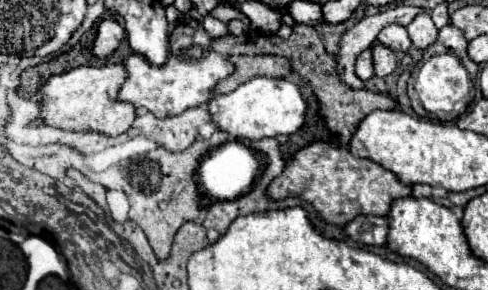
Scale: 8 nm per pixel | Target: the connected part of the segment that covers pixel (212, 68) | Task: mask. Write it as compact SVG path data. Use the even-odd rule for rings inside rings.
M180 24L170 34L170 58L164 66L152 66L146 58L130 56L126 58L128 80L124 82L118 98L134 104L136 108L144 106L154 116L166 118L182 114L188 108L206 104L214 98L214 88L220 80L234 72L234 64L212 48L212 38L202 26Z

